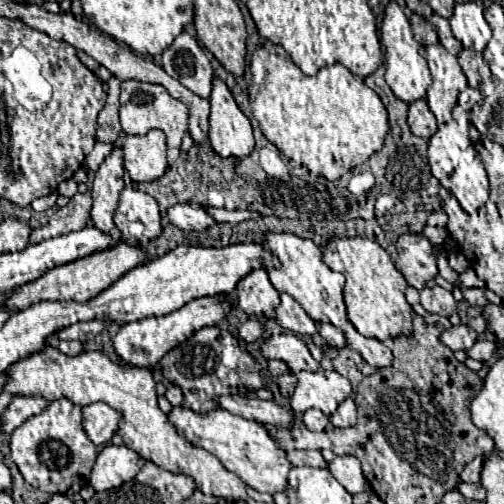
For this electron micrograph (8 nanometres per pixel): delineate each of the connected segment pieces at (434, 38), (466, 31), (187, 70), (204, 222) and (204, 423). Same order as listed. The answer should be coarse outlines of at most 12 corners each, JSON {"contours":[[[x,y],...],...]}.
{"contours":[[[418,14],[410,18],[414,38],[422,46],[438,44],[436,30]],[[480,2],[456,4],[454,38],[482,52],[492,36]],[[184,30],[160,66],[200,98],[210,98],[214,70]],[[174,204],[166,210],[180,230],[204,230],[214,220],[200,206]],[[228,410],[168,414],[192,444],[268,494],[292,462],[264,424]]]}

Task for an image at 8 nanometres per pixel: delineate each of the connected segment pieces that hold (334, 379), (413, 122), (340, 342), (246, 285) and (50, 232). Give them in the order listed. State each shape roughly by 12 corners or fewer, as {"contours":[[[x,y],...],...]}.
{"contours":[[[334,370],[296,372],[290,408],[330,416],[350,396],[348,378]],[[416,100],[408,110],[412,134],[436,134],[436,118],[426,100]],[[318,324],[318,334],[336,350],[346,346],[344,332]],[[266,270],[242,278],[232,294],[248,316],[274,318],[280,294]],[[74,194],[46,226],[32,228],[30,244],[82,230],[90,194]]]}

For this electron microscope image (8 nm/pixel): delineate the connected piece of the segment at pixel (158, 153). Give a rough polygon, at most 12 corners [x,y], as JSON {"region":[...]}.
{"region":[[162,130],[124,136],[124,168],[154,182],[166,168]]}

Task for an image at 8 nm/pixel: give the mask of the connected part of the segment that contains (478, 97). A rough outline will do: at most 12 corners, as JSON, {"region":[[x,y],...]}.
{"region":[[467,87],[460,92],[457,104],[470,111],[482,101],[479,89]]}

